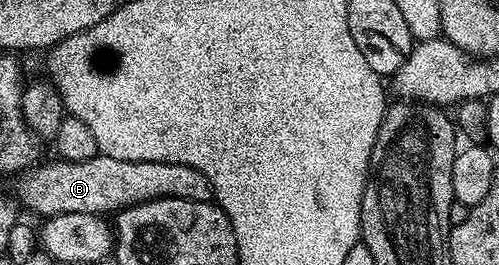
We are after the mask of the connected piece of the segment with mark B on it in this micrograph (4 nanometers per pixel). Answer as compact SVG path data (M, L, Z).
M98 154L91 161L82 163L45 163L42 167L30 166L22 170L17 179L17 199L29 211L34 211L40 217L62 215L63 213L91 213L102 217L118 211L126 211L147 201L156 199L182 199L183 201L199 201L207 203L213 199L211 181L199 173L199 169L191 169L191 165L175 165L159 161L115 161L115 157Z

